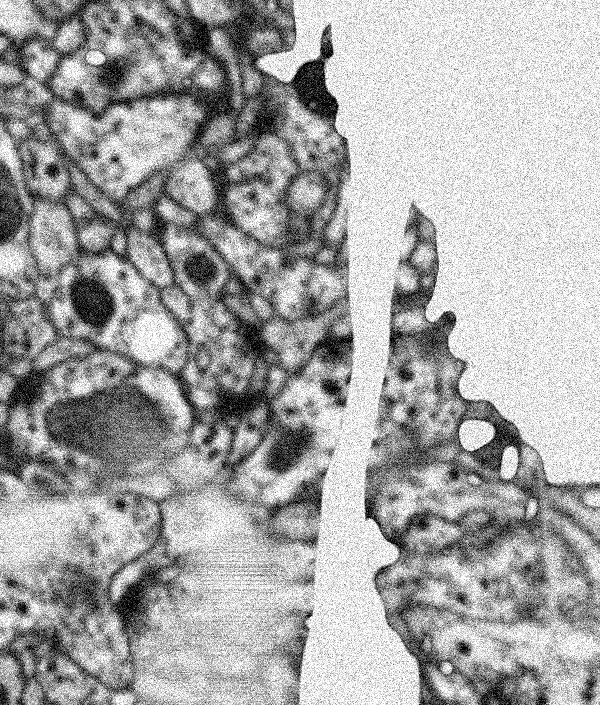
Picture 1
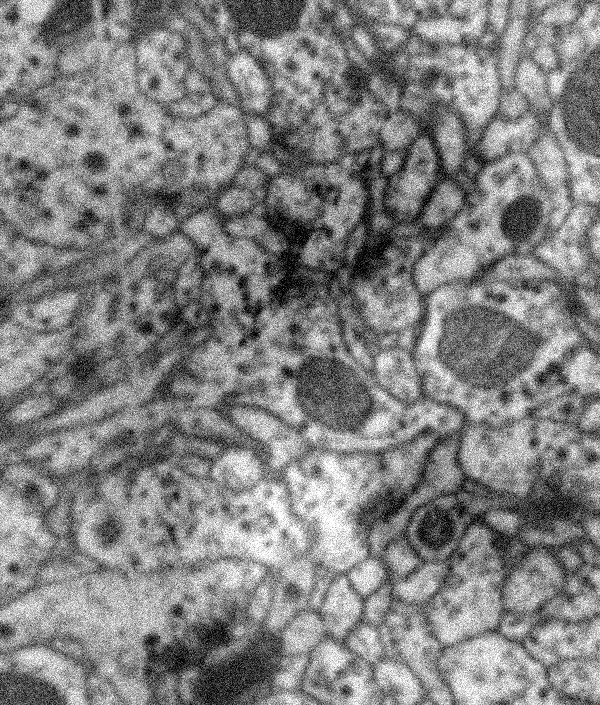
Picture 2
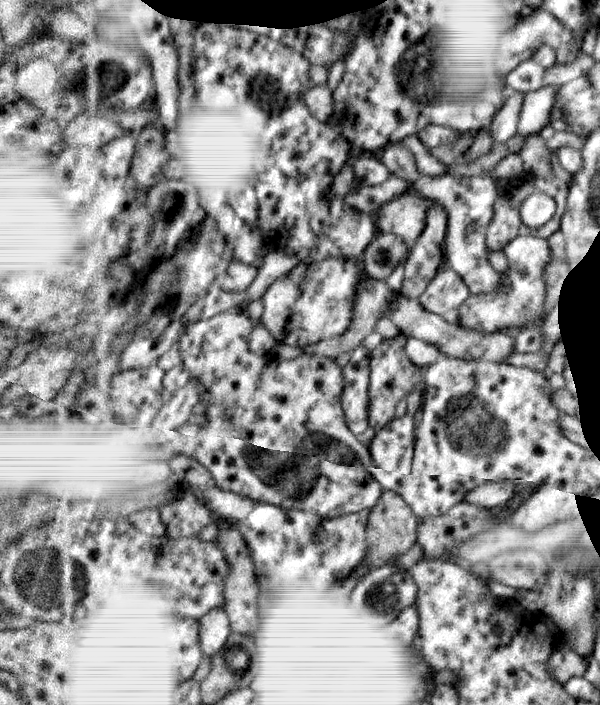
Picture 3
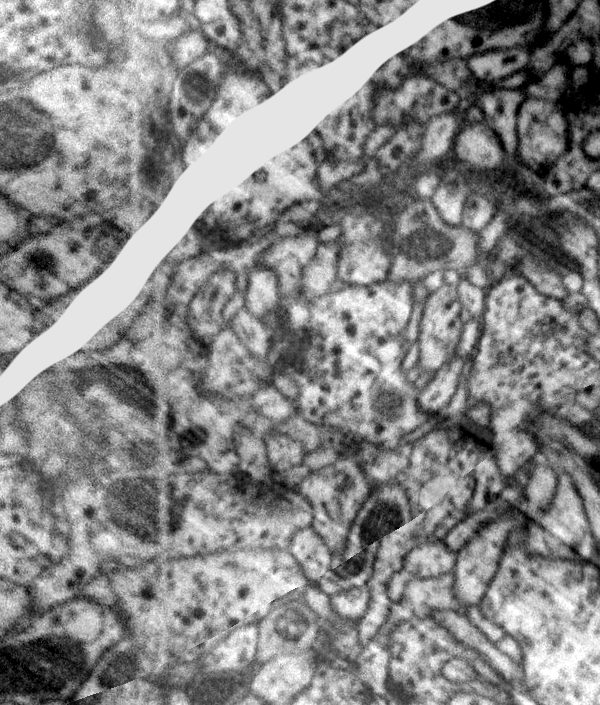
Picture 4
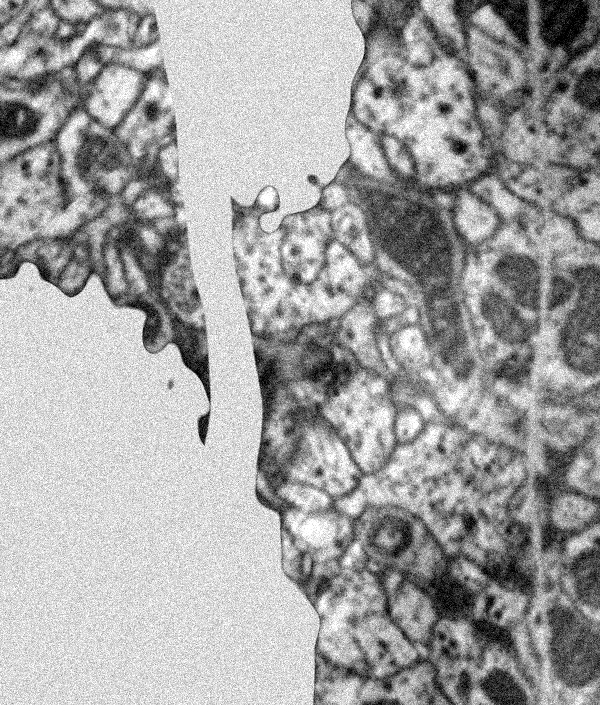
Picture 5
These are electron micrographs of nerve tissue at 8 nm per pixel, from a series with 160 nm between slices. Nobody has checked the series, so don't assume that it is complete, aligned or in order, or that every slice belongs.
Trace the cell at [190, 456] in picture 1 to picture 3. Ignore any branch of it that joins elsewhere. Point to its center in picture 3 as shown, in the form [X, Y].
[392, 449]

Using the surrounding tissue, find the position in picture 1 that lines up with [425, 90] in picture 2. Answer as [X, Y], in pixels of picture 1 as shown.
[156, 158]

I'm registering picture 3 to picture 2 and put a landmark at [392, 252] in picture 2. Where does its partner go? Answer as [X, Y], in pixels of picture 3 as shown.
[395, 333]

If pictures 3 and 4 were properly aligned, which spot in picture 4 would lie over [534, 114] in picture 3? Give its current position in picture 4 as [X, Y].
[598, 46]

